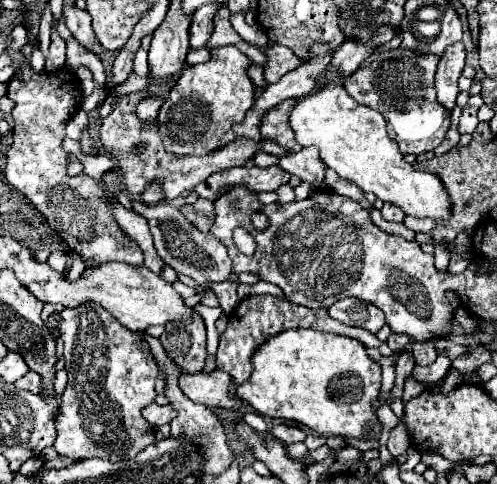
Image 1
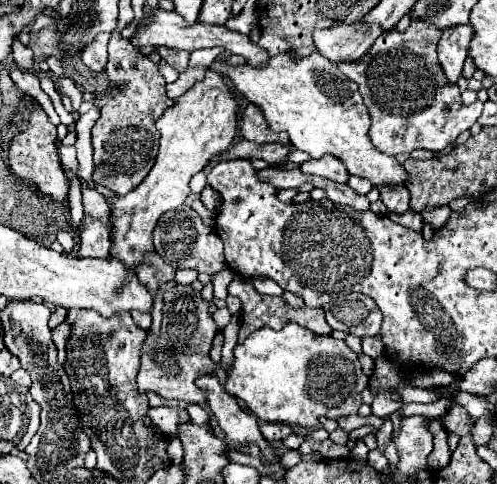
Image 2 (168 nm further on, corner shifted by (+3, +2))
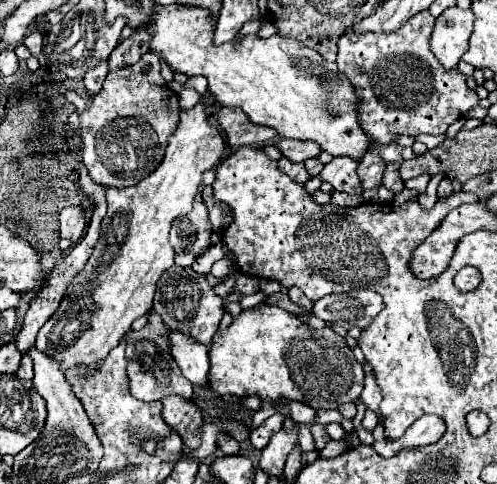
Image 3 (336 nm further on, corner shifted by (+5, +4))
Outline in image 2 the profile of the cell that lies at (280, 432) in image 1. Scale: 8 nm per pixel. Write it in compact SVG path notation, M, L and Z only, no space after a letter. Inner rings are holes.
M261 424L261 436L265 436L269 442L277 442L281 438L285 438L287 434L291 434L291 426L287 424Z

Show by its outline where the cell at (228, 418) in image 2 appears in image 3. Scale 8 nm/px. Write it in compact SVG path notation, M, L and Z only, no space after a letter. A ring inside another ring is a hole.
M169 332L169 338L171 338L171 354L173 354L175 362L179 364L179 368L183 370L183 376L191 384L201 386L203 390L211 390L211 386L207 386L209 370L211 370L209 348L183 334Z

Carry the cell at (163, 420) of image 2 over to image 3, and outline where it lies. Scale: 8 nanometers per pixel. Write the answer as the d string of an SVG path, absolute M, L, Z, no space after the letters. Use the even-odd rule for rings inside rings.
M163 398L163 420L171 430L175 430L189 450L201 446L201 426L203 418L195 404L185 398Z

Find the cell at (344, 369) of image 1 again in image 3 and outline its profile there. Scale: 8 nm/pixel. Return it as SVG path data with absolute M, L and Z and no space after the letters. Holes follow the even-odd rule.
M279 306L243 310L225 334L215 334L209 358L209 384L219 396L259 396L273 404L285 400L329 410L355 402L363 390L363 366L353 358L345 338L329 328L313 330Z

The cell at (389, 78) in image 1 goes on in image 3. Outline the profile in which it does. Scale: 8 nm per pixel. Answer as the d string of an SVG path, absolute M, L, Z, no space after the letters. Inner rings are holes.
M423 10L411 16L397 32L393 34L343 34L339 38L339 52L337 52L337 66L339 70L351 80L357 90L359 98L359 116L363 132L369 134L377 144L395 144L397 136L419 136L431 134L441 136L445 130L459 118L467 116L479 104L479 96L475 90L469 90L465 84L465 76L459 70L443 70L435 54L431 52L429 40L435 28L435 18L429 10Z

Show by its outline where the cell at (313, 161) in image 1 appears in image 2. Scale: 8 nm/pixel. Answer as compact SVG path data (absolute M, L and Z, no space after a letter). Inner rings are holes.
M323 156L321 160L303 162L301 172L313 174L313 176L323 176L323 178L329 178L329 180L341 182L341 184L349 182L349 172L347 172L345 164L341 164L341 160L337 160L335 156Z

